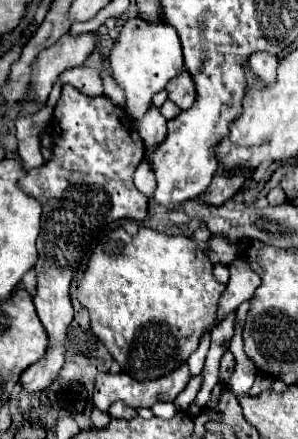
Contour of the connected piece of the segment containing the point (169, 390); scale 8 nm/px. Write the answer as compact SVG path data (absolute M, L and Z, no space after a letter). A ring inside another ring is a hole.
M182 364L182 368L176 368L174 372L170 372L170 376L164 376L158 380L148 380L148 382L138 382L126 372L120 372L116 376L114 374L102 374L96 380L96 392L94 392L92 402L102 412L108 412L108 408L116 400L122 400L132 408L152 408L156 402L174 402L174 398L184 390L188 380L190 380L190 370L186 364Z

